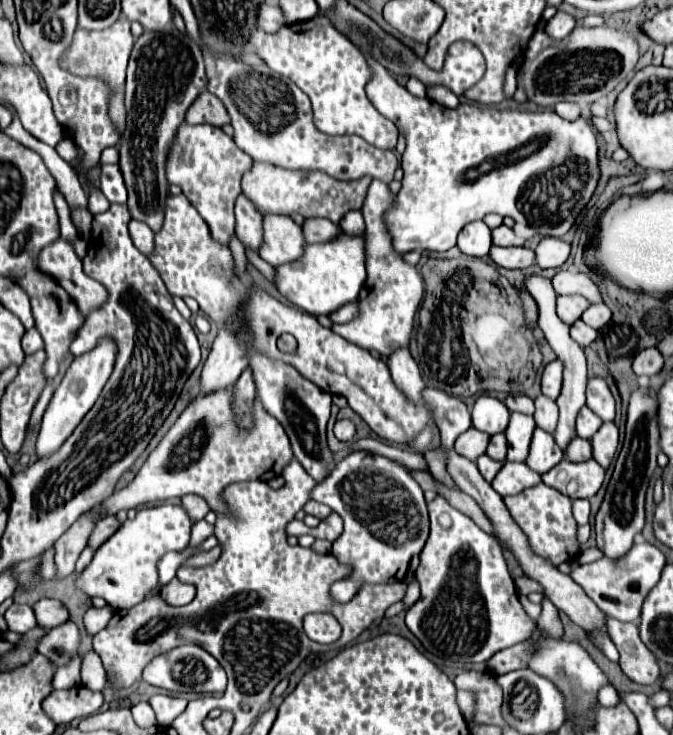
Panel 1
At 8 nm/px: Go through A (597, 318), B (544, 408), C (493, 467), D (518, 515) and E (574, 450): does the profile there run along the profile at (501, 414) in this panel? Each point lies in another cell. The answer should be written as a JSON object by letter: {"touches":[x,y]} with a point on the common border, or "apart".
{"A":"apart","B":"apart","C":"apart","D":"apart","E":"apart"}

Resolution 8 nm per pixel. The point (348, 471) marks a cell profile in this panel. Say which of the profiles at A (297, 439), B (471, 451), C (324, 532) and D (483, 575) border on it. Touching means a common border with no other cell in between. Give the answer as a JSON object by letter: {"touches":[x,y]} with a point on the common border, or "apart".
{"A":{"touches":[327,474]},"B":"apart","C":{"touches":[341,533]},"D":{"touches":[429,528]}}

